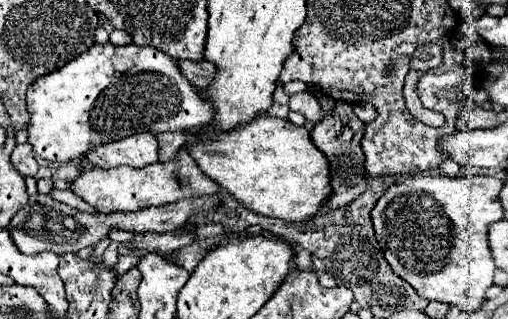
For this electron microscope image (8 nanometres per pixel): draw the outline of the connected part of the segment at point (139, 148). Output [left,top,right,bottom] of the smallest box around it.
[87,133,159,169]

